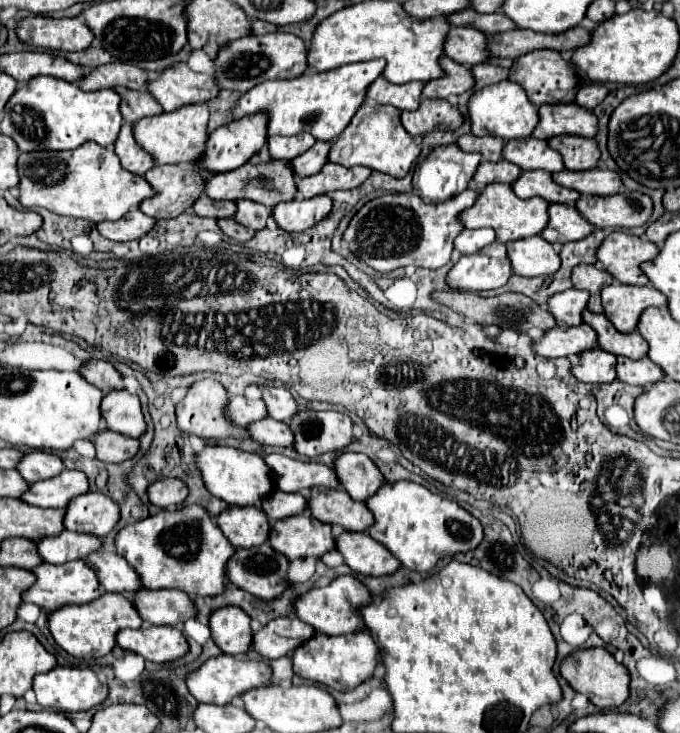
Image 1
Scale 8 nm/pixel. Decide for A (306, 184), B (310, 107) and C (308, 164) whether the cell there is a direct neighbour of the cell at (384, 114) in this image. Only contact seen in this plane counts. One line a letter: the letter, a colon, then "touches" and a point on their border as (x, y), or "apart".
A: touches (350, 166)
B: touches (350, 122)
C: touches (329, 151)

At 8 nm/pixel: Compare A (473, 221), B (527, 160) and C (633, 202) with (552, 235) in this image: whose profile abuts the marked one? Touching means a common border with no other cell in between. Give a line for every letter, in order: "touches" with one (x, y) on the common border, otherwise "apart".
A: touches (548, 219)
B: apart
C: touches (584, 217)

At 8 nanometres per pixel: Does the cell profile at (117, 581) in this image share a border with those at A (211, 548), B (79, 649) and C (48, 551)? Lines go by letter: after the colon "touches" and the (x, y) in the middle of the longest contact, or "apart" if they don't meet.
A: touches (131, 566)
B: touches (117, 592)
C: touches (91, 551)

